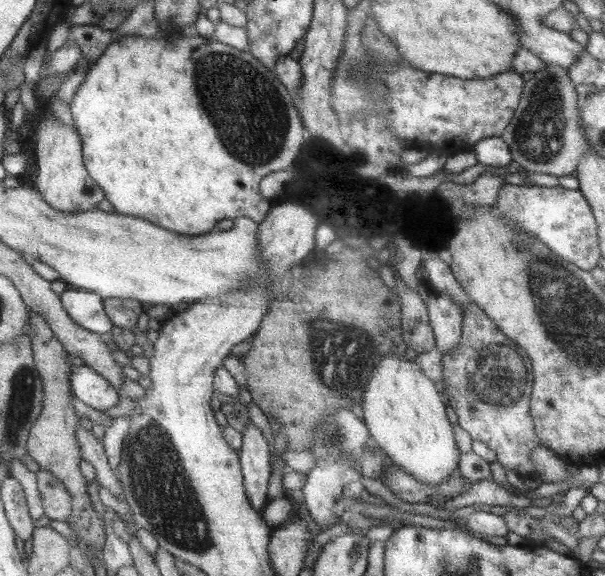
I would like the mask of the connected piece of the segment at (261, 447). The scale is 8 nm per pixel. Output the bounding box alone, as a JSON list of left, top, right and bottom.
[239,420,272,515]

